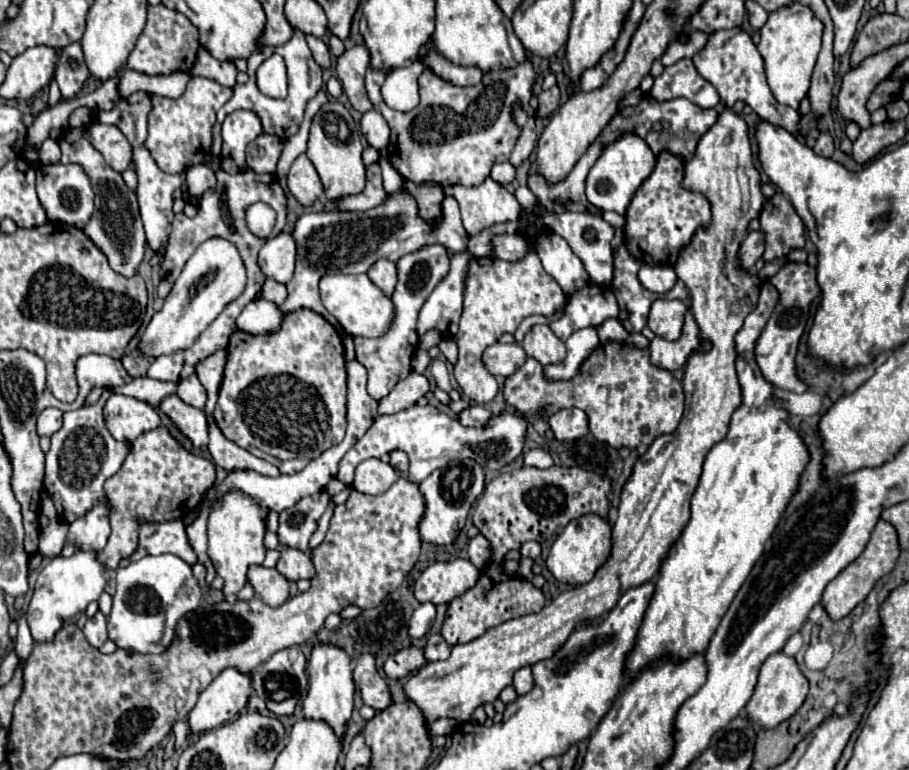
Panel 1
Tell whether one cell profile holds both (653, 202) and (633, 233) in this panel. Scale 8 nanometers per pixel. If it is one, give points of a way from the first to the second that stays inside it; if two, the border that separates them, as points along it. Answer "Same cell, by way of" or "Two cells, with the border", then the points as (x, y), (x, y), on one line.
Same cell, by way of (641, 219)

